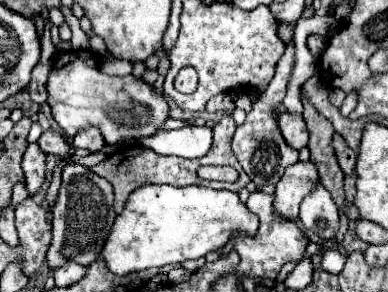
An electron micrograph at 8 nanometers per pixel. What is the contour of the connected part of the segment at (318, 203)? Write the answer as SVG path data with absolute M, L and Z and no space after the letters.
M318 181L316 187L304 197L304 231L310 241L330 241L338 231L338 207L328 189Z

